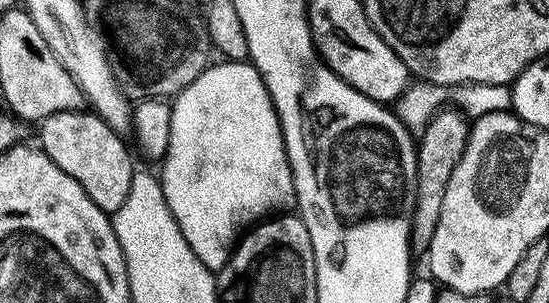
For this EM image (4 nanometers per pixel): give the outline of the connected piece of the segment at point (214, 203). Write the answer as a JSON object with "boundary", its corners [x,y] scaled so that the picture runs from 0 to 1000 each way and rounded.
{"boundary":[[[408,201],[399,211],[390,218],[388,228],[375,231],[322,333],[317,333],[313,347],[313,416],[310,419],[310,485],[306,488],[306,515],[295,535],[295,554],[299,554],[299,571],[295,568],[299,667],[306,673],[308,696],[317,710],[339,802],[346,802],[346,828],[353,828],[353,842],[361,842],[361,855],[390,908],[397,908],[408,891],[412,868],[423,851],[424,822],[430,818],[446,759],[494,719],[497,710],[508,706],[512,696],[530,693],[525,686],[534,686],[539,677],[536,578],[528,551],[528,525],[521,512],[521,472],[514,446],[514,419],[495,320],[488,307],[486,287],[481,284],[481,264],[474,254],[466,218],[457,208]]]}

